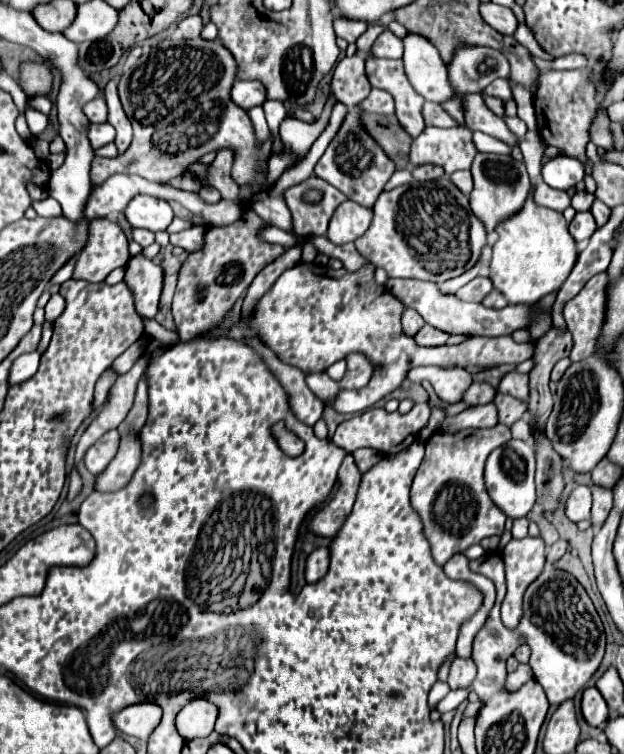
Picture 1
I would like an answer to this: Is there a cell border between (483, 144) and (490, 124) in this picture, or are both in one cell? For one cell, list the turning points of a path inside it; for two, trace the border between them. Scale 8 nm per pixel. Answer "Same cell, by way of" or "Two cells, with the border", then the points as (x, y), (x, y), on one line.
Two cells, with the border (473, 132), (479, 131), (485, 133), (486, 135), (491, 135), (496, 139), (501, 139), (509, 145), (510, 149)

